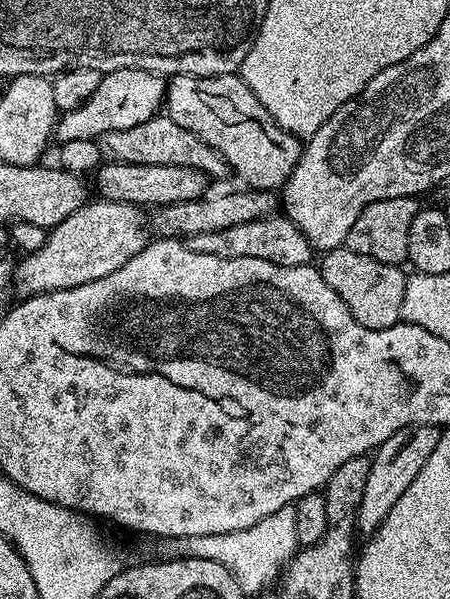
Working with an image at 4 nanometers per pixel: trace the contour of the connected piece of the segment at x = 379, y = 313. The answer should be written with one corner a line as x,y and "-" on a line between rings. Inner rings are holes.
346,244
326,251
320,258
323,259
317,262
317,269
325,284
329,284
329,288
333,288
341,300
345,300
345,308
349,308
357,324
380,330
400,322
401,300
405,298
408,280
408,275
402,274
404,271
400,267
381,264
381,260
373,260
373,256
361,256
361,252
353,252

